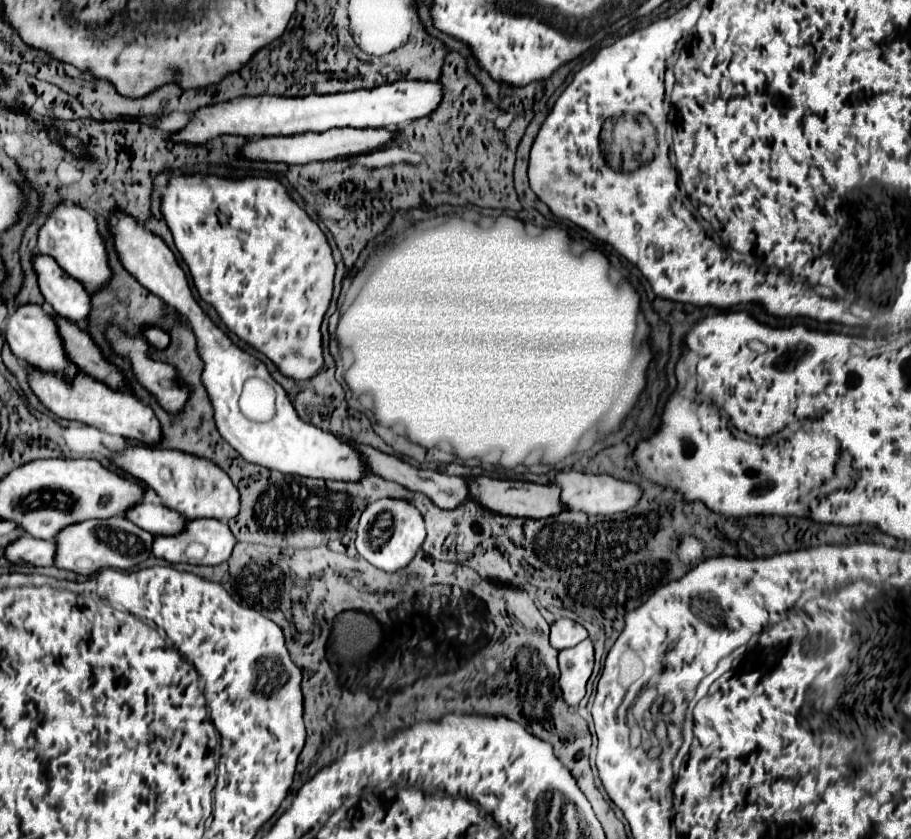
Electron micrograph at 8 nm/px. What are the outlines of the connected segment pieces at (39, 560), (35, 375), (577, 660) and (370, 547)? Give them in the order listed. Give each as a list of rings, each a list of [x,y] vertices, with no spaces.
[[[21,536],[5,546],[5,558],[11,564],[25,562],[29,566],[51,566],[53,564],[53,542]]]
[[[25,364],[25,368],[27,368],[29,388],[33,390],[33,394],[39,398],[39,402],[47,410],[57,414],[59,418],[77,420],[87,426],[95,426],[101,432],[117,434],[117,436],[123,436],[129,440],[139,440],[149,446],[159,442],[159,438],[161,438],[159,420],[155,418],[153,410],[149,406],[145,406],[139,398],[135,398],[131,392],[113,390],[85,372],[77,372],[77,376],[65,378],[65,376],[59,376],[53,372],[29,368],[29,364]]]
[[[587,638],[573,648],[559,652],[559,686],[563,690],[563,700],[569,706],[577,706],[585,696],[585,684],[593,672],[595,648]]]
[[[381,498],[379,502],[371,502],[363,510],[357,528],[355,548],[359,556],[365,558],[375,568],[381,568],[385,572],[397,572],[413,560],[413,556],[417,554],[417,550],[425,540],[425,534],[427,534],[425,520],[413,504],[397,498]]]

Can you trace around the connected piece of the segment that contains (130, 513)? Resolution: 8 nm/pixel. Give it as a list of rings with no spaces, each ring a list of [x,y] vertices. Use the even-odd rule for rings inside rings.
[[[139,502],[137,506],[131,506],[125,512],[127,520],[133,520],[135,526],[151,532],[151,534],[177,534],[177,530],[183,530],[185,526],[185,518],[169,508],[165,508],[163,504],[147,504],[147,502]]]

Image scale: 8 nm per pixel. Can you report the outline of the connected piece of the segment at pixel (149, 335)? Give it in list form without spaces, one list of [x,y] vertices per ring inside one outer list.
[[[145,326],[145,328],[143,328],[143,338],[145,338],[151,346],[155,346],[157,350],[159,350],[159,348],[165,350],[165,348],[169,346],[169,342],[171,342],[169,334],[167,334],[165,330],[161,330],[159,326]]]

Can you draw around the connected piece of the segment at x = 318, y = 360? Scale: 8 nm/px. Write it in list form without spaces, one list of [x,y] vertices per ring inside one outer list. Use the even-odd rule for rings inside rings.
[[[215,174],[171,176],[161,196],[161,214],[179,254],[189,266],[199,296],[217,310],[223,324],[241,340],[269,356],[285,376],[295,380],[315,376],[323,368],[319,326],[333,294],[335,260],[325,232],[289,196],[285,184],[279,178],[257,176],[243,180],[217,178]]]

